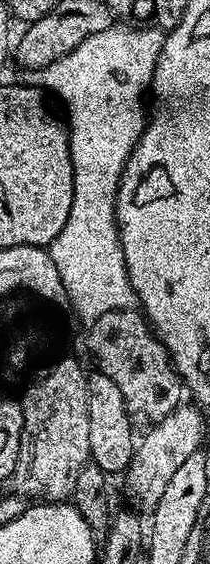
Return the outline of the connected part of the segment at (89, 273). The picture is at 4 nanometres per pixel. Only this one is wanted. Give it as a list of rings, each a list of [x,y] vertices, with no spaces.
[[[112,25],[102,33],[92,33],[69,53],[45,64],[37,72],[37,75],[39,74],[37,82],[47,92],[50,90],[52,94],[59,95],[67,113],[70,114],[68,134],[74,174],[72,209],[68,213],[68,221],[64,221],[64,229],[56,233],[48,250],[57,272],[60,273],[73,314],[86,319],[85,321],[104,317],[104,313],[131,310],[138,303],[136,293],[128,281],[128,269],[124,265],[122,238],[118,236],[118,221],[114,218],[114,206],[120,177],[146,125],[148,115],[144,107],[142,111],[142,94],[145,91],[147,94],[151,90],[164,35],[153,25],[134,26],[138,27]]]

